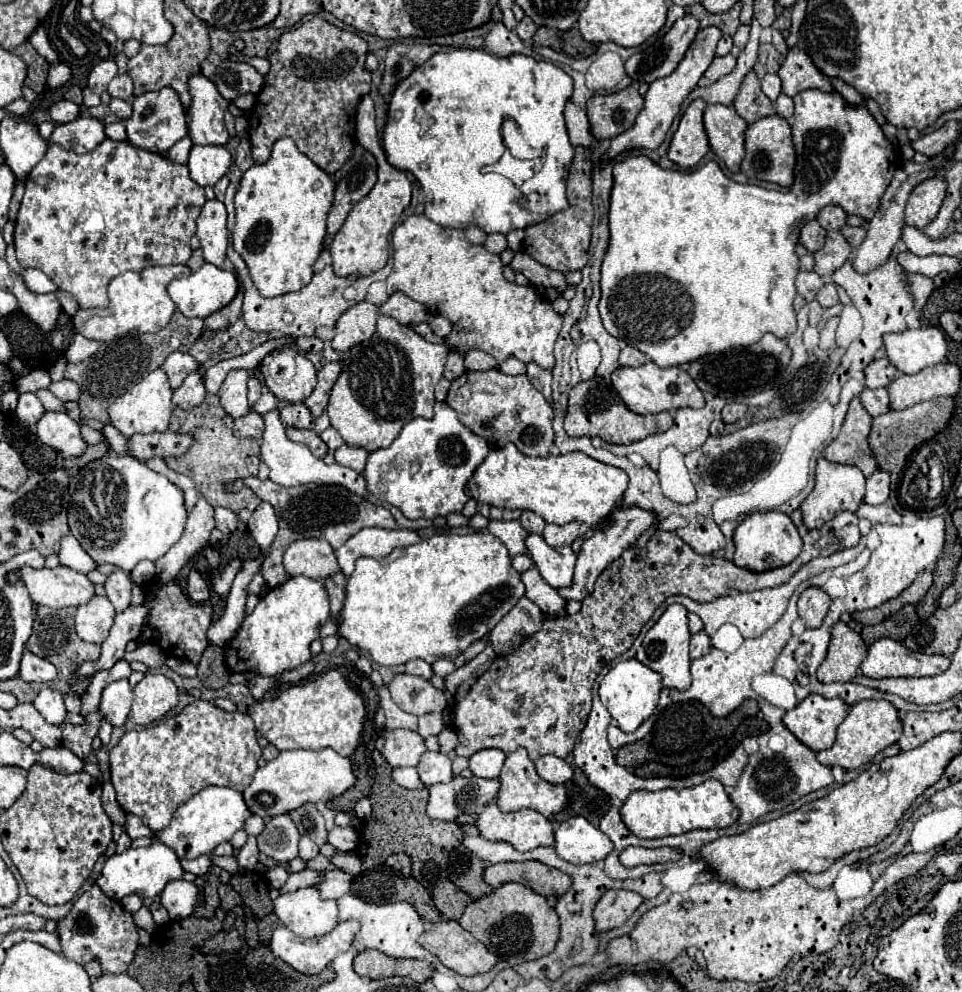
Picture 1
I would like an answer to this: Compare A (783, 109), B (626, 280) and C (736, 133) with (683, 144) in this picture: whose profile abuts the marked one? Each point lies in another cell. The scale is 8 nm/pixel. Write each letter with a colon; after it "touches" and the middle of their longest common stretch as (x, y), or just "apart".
A: apart
B: touches (685, 170)
C: touches (705, 128)

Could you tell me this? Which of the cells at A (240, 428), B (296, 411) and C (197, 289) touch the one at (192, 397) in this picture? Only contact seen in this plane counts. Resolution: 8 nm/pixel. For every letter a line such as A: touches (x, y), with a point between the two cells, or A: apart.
A: apart
B: apart
C: apart

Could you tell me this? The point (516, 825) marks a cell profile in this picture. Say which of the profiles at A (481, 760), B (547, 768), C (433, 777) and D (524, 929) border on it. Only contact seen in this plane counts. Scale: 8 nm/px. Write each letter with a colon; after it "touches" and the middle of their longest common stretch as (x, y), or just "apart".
A: apart
B: apart
C: apart
D: apart

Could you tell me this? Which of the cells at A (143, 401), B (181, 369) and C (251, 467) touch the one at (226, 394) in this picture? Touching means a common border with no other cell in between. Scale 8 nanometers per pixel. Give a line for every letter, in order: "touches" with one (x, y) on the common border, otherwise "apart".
A: apart
B: apart
C: touches (223, 407)

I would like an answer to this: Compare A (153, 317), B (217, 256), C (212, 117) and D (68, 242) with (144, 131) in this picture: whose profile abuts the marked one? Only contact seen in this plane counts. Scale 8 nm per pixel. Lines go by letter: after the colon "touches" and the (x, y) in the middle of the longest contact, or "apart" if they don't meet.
A: apart
B: apart
C: touches (187, 123)
D: touches (144, 149)

